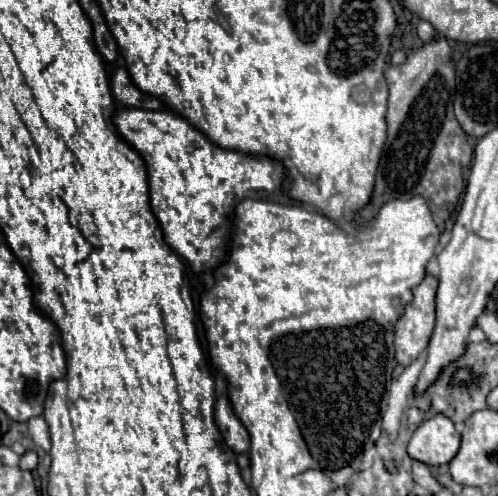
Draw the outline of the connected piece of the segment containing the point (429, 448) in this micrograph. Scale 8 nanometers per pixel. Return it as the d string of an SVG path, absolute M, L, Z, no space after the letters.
M437 414L421 422L413 432L407 444L407 454L423 464L441 466L449 464L449 460L457 454L459 442L461 434L455 430L455 424L447 416Z

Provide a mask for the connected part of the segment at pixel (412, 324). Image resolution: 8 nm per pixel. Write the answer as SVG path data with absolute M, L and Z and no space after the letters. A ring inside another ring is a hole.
M427 274L427 278L413 288L413 302L409 302L403 310L403 316L397 320L395 326L395 358L401 366L409 366L419 354L427 348L433 326L435 326L435 294L437 294L437 280Z

